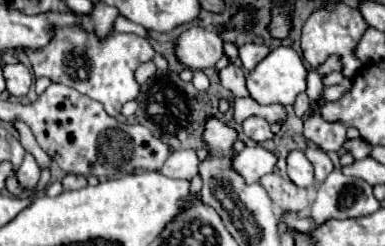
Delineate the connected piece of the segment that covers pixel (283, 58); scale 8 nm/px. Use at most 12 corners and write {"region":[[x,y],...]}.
{"region":[[293,47],[273,49],[249,75],[257,103],[293,105],[307,69]]}

